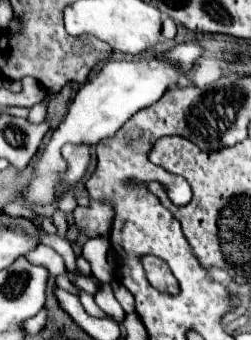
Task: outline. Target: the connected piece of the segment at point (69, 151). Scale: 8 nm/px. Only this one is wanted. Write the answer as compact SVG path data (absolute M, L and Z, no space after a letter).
M64 145L62 149L64 159L68 161L68 171L62 175L64 183L78 183L86 171L88 159L90 159L90 147L74 147L74 145Z

